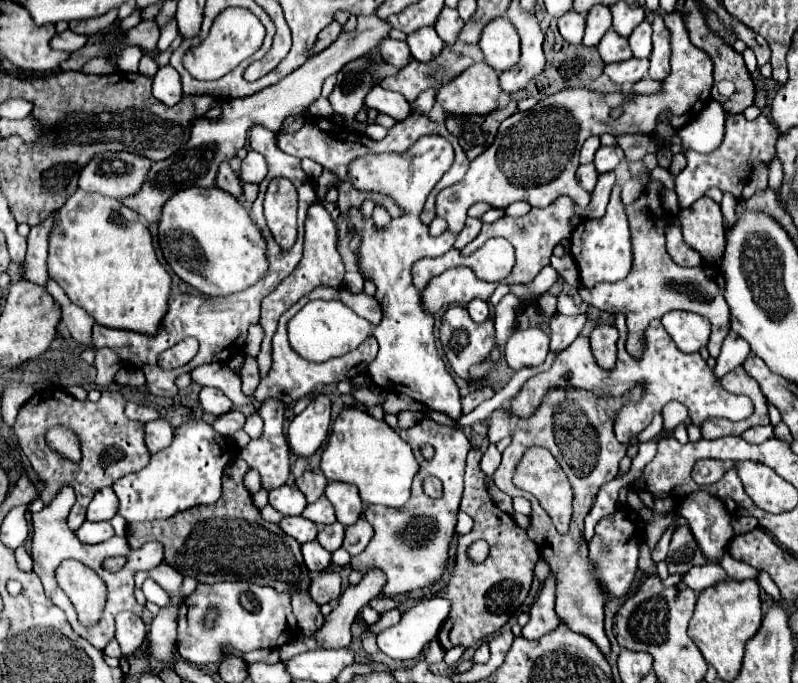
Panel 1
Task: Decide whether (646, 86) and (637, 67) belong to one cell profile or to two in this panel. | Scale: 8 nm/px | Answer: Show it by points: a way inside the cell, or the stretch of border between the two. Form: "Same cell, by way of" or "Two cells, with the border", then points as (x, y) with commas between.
Two cells, with the border (631, 87), (633, 84), (639, 82), (639, 80), (642, 80), (644, 77), (648, 77)

